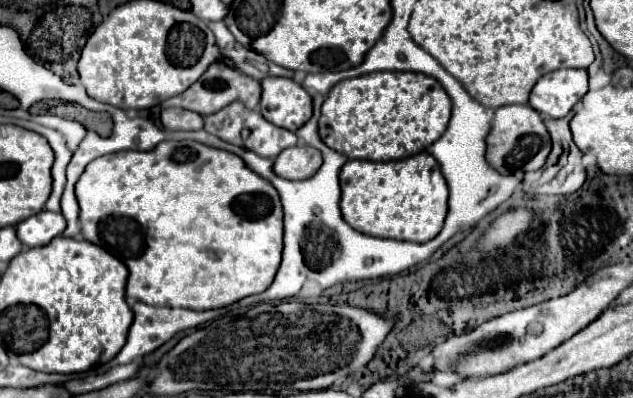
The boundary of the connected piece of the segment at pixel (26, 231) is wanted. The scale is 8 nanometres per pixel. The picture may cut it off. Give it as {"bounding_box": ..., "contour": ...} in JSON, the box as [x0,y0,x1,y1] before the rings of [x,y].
{"bounding_box":[17,211,65,247],"contour":[[[41,211],[17,223],[17,237],[27,247],[41,247],[47,245],[53,237],[61,235],[63,229],[65,229],[65,219],[61,213]]]}

